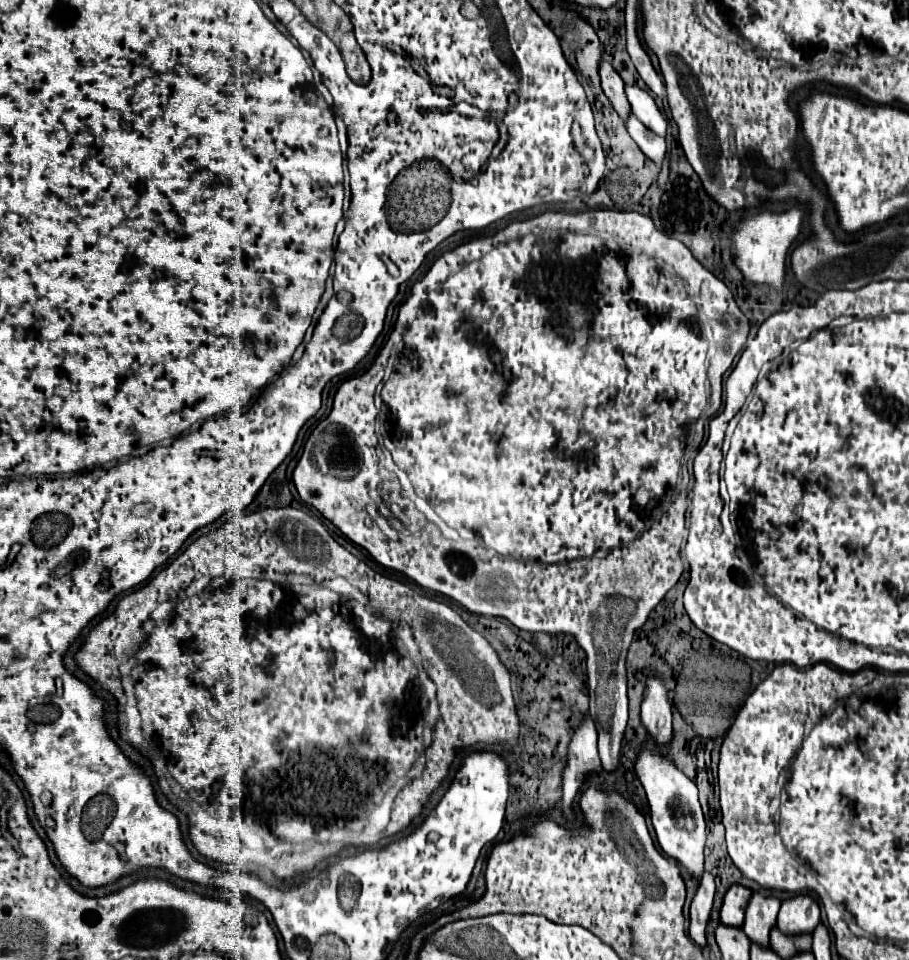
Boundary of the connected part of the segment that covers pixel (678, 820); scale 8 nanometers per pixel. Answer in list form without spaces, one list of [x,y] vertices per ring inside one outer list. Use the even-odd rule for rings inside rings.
[[[641,749],[637,753],[635,771],[647,791],[647,799],[651,807],[651,821],[653,821],[661,849],[671,859],[681,863],[691,873],[691,877],[699,883],[705,871],[703,849],[705,849],[705,839],[707,839],[707,825],[701,813],[695,783],[687,775],[683,775],[661,749],[653,749],[653,751]]]

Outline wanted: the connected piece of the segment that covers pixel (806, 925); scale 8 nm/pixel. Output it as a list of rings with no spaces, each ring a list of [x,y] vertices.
[[[809,894],[787,899],[781,903],[777,927],[783,935],[805,935],[813,933],[821,923],[819,902]]]

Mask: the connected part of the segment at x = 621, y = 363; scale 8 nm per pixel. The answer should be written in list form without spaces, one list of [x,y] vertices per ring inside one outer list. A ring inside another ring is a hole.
[[[593,209],[593,211],[585,211],[582,213],[546,211],[543,215],[531,219],[514,221],[504,228],[501,233],[497,233],[495,237],[475,237],[454,250],[444,253],[434,262],[424,278],[412,285],[411,295],[400,306],[393,331],[385,343],[392,345],[389,359],[396,357],[393,358],[393,373],[391,373],[389,379],[386,380],[384,370],[383,377],[385,361],[379,357],[367,373],[363,373],[361,377],[355,377],[355,379],[349,379],[349,381],[341,383],[341,387],[339,387],[337,393],[335,393],[331,413],[327,415],[325,421],[321,421],[321,423],[313,429],[313,433],[309,435],[309,439],[307,439],[307,443],[305,443],[303,457],[299,459],[299,463],[297,463],[295,471],[293,471],[293,483],[295,483],[297,491],[299,491],[299,497],[301,497],[305,503],[313,505],[325,519],[329,519],[335,527],[339,527],[353,543],[357,543],[357,545],[361,545],[363,549],[367,549],[377,563],[381,563],[381,565],[385,565],[385,567],[389,567],[389,569],[395,569],[395,571],[399,571],[399,573],[405,573],[411,581],[415,581],[415,583],[421,585],[423,589],[443,593],[443,595],[447,595],[447,597],[459,601],[459,603],[461,603],[463,607],[467,607],[471,613],[479,613],[479,615],[487,615],[487,617],[503,617],[503,619],[509,619],[517,629],[523,629],[523,631],[571,633],[571,635],[579,641],[579,645],[585,649],[585,653],[587,653],[587,665],[589,665],[589,667],[587,667],[587,673],[589,673],[589,701],[591,701],[589,713],[591,713],[591,719],[593,719],[593,723],[595,723],[595,727],[597,727],[597,733],[599,733],[599,755],[601,755],[601,761],[603,761],[603,769],[611,773],[611,771],[615,771],[615,769],[619,767],[621,741],[623,741],[625,727],[627,727],[629,718],[625,657],[627,657],[629,645],[631,645],[631,641],[633,641],[635,631],[647,621],[651,609],[653,609],[653,607],[665,597],[665,593],[679,581],[679,577],[681,577],[681,573],[683,573],[683,569],[685,569],[685,567],[683,567],[683,561],[681,561],[681,547],[683,547],[683,538],[686,539],[688,534],[688,531],[685,529],[687,490],[690,481],[687,462],[691,457],[695,456],[701,447],[705,434],[705,425],[707,425],[709,419],[714,417],[720,409],[722,404],[723,375],[725,371],[729,369],[731,359],[743,349],[743,345],[745,345],[745,341],[747,341],[747,335],[749,335],[749,319],[747,319],[747,317],[741,313],[741,309],[737,307],[737,303],[735,303],[731,291],[727,289],[727,285],[725,285],[723,281],[719,281],[711,271],[707,271],[707,269],[691,255],[691,251],[689,251],[681,241],[677,241],[677,239],[667,237],[665,233],[661,233],[661,231],[653,225],[653,219],[651,219],[649,215],[641,215],[641,213],[637,213],[637,211],[619,211],[615,209]],[[711,363],[717,363],[717,369],[713,369]],[[383,487],[401,487],[401,493],[403,493],[405,497],[409,497],[413,503],[395,501],[395,495],[399,495],[399,491],[387,491],[387,495],[389,495],[393,501],[389,499],[389,505],[387,505],[387,507],[385,507],[385,503],[375,501],[375,503],[379,505],[379,513],[381,513],[381,515],[377,517],[377,523],[375,523],[371,511],[373,511],[373,507],[377,507],[377,505],[373,503],[373,499],[369,499],[369,489],[371,489],[371,491],[380,491],[381,497],[383,498]],[[405,527],[411,527],[411,531],[407,529],[405,533],[399,533],[397,539],[389,539],[389,537],[393,537],[393,531],[403,531]]]

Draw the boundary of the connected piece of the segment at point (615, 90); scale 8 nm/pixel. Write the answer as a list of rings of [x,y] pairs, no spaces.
[[[601,61],[601,71],[599,73],[601,73],[601,85],[603,85],[603,91],[605,91],[607,99],[611,101],[611,105],[619,113],[619,117],[625,121],[631,105],[629,105],[627,95],[625,95],[623,79],[619,77],[619,73],[607,61]]]

